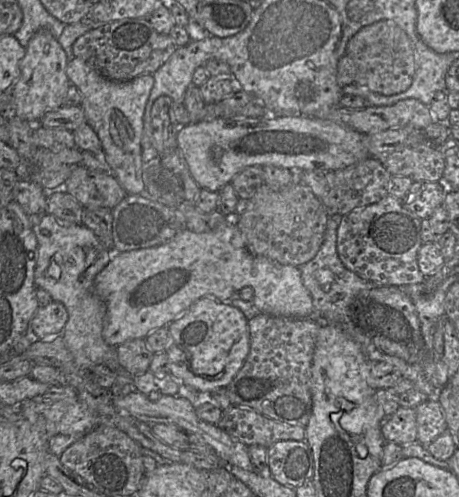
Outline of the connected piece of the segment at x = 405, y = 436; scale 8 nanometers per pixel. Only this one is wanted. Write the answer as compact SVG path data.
M399 406L395 414L382 425L386 442L400 446L410 445L417 441L417 418L415 408Z

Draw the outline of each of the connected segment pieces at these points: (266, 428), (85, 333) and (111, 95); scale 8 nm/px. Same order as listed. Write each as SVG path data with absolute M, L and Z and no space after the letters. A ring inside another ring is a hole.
M249 407L223 409L217 425L247 447L261 445L268 449L278 441L305 439L305 427L275 421Z
M48 213L31 215L30 218L38 242L35 286L45 289L54 301L61 302L66 307L68 319L61 335L75 358L75 366L87 368L97 364L106 365L113 371L121 369L116 347L108 345L103 339L106 305L93 289L95 276L110 262L116 251L107 249L84 224L63 223ZM52 262L61 264L61 273L57 278L47 273Z
M76 56L67 62L65 72L81 94L80 106L86 122L101 142L111 173L127 194L141 193L145 189L141 149L143 115L154 85L153 75L143 74L129 81L113 81Z

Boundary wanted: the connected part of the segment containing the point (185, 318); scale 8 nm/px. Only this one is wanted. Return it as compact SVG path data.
M202 297L167 327L170 332L170 344L166 350L169 373L182 385L196 391L210 393L229 385L248 356L248 319L230 302Z

